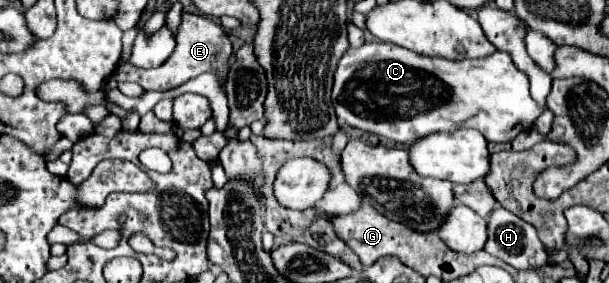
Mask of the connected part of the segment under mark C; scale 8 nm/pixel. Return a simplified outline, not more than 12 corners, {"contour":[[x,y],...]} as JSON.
{"contour":[[348,49],[340,121],[410,145],[542,115],[510,55]]}

